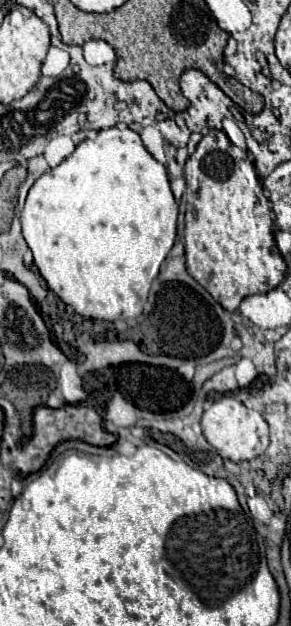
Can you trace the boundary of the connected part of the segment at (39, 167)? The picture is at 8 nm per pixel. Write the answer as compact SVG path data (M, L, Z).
M32 157L32 159L28 161L28 177L26 177L24 185L20 187L20 193L26 195L28 189L30 189L30 185L32 185L32 183L34 183L46 169L48 169L48 163L46 163L44 157Z

